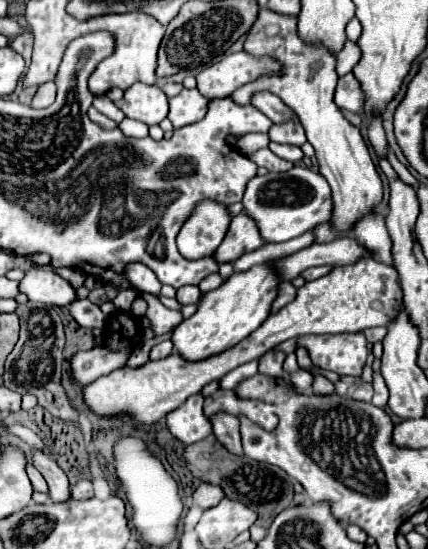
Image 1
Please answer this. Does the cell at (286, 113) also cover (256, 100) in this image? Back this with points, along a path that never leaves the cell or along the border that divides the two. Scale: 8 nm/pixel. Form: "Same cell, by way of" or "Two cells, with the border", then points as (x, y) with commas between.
Same cell, by way of (275, 104)

